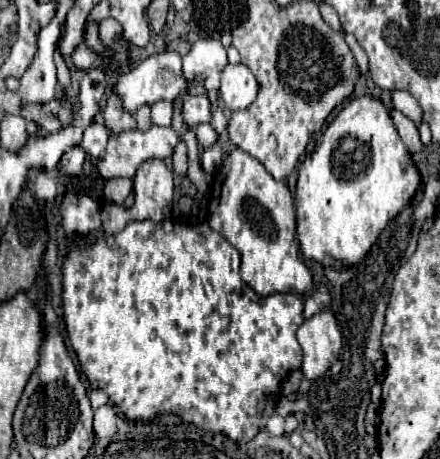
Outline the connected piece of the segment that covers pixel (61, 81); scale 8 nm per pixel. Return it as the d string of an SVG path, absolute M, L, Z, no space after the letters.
M54 51L54 63L58 69L58 85L64 87L64 93L66 93L66 87L70 87L70 71L68 71L68 67L58 51Z

